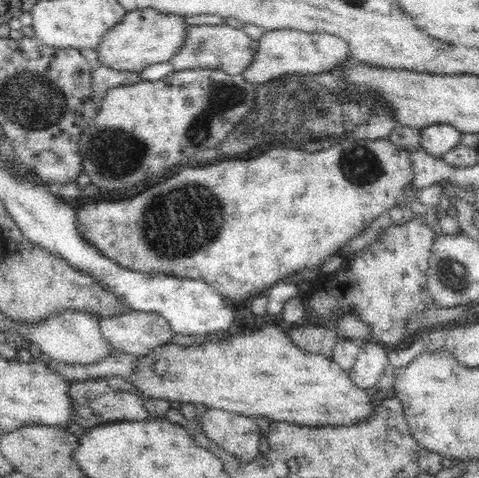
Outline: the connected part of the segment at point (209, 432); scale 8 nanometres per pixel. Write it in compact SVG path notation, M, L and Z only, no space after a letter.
M210 408L198 418L204 434L222 450L240 460L254 460L264 435L254 418L225 409Z

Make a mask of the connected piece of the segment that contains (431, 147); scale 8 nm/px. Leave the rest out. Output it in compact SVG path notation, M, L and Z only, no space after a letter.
M430 124L421 130L420 149L436 158L443 159L461 142L462 132L450 124Z

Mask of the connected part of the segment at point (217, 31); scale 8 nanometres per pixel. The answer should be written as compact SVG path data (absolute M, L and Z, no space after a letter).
M229 24L190 25L186 33L186 44L170 60L174 71L183 69L221 69L230 75L242 74L254 62L258 52L258 41L250 39L243 29Z

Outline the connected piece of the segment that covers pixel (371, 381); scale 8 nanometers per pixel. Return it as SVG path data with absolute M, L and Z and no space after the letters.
M366 341L361 342L360 344L361 347L357 360L354 363L354 366L349 370L349 377L353 380L354 384L358 385L358 388L372 388L378 383L384 368L389 364L387 354L390 352L390 348L375 341Z

